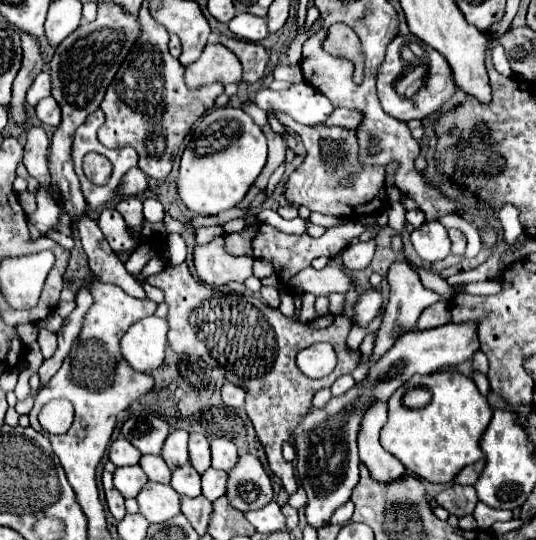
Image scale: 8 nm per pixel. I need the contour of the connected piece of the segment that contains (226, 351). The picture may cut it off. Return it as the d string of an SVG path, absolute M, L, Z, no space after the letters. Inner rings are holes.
M187 264L165 268L159 274L149 276L147 282L163 290L165 304L169 306L169 314L165 318L169 324L169 348L177 354L199 356L213 368L223 368L225 376L245 390L245 410L265 448L269 468L283 482L285 492L291 496L299 482L293 464L283 460L281 446L285 442L295 442L295 424L299 424L299 420L311 410L315 392L329 388L339 376L351 374L359 364L361 354L349 350L347 346L351 318L327 314L311 320L309 324L301 324L295 318L283 316L279 310L263 304L263 300L257 296L237 294L237 298L229 298L227 290L215 290L201 284L191 276ZM317 342L333 344L339 362L331 376L313 380L301 374L295 364L295 356L303 348L309 348Z

